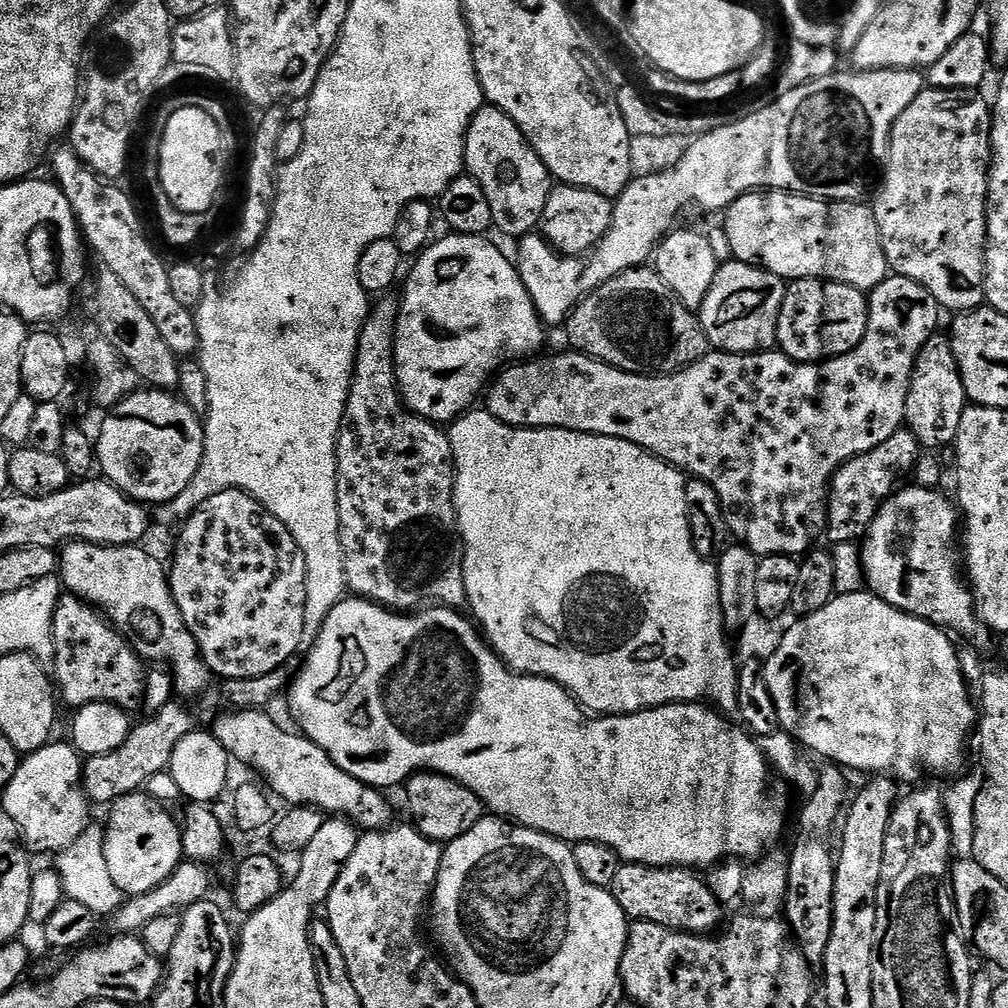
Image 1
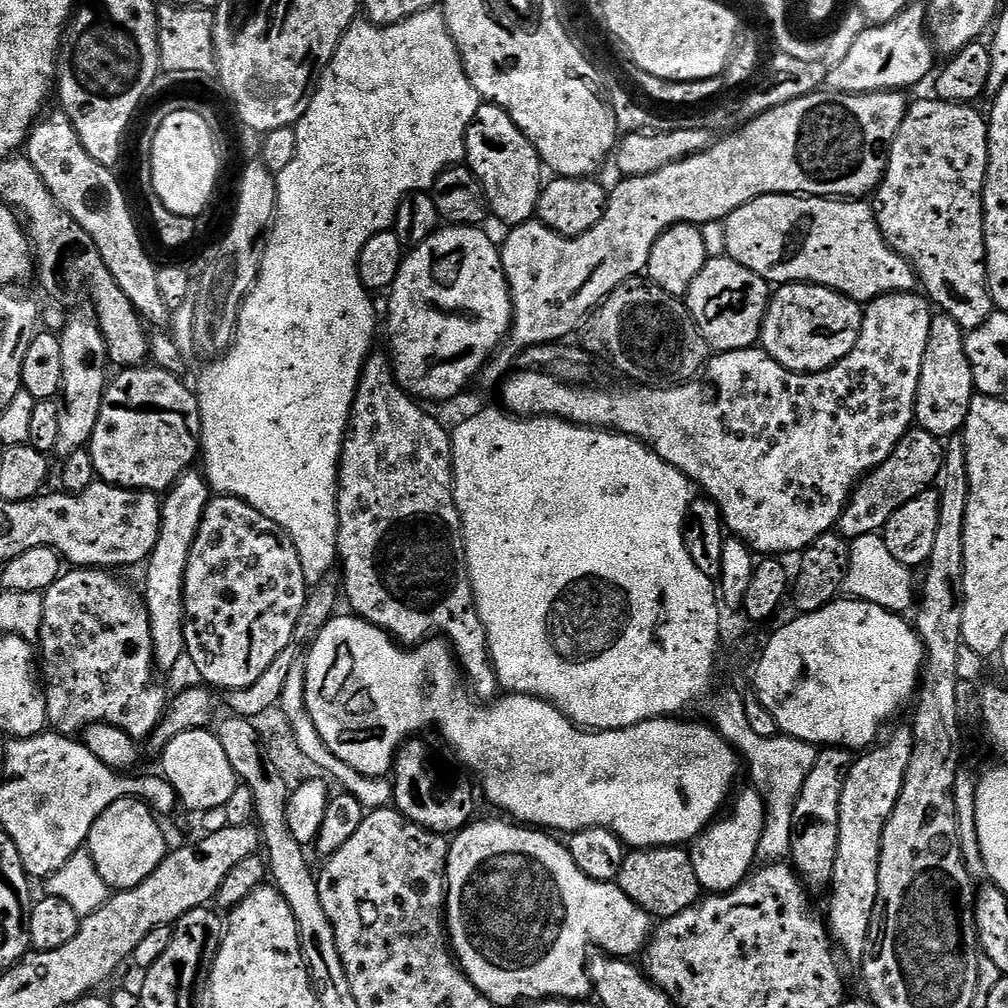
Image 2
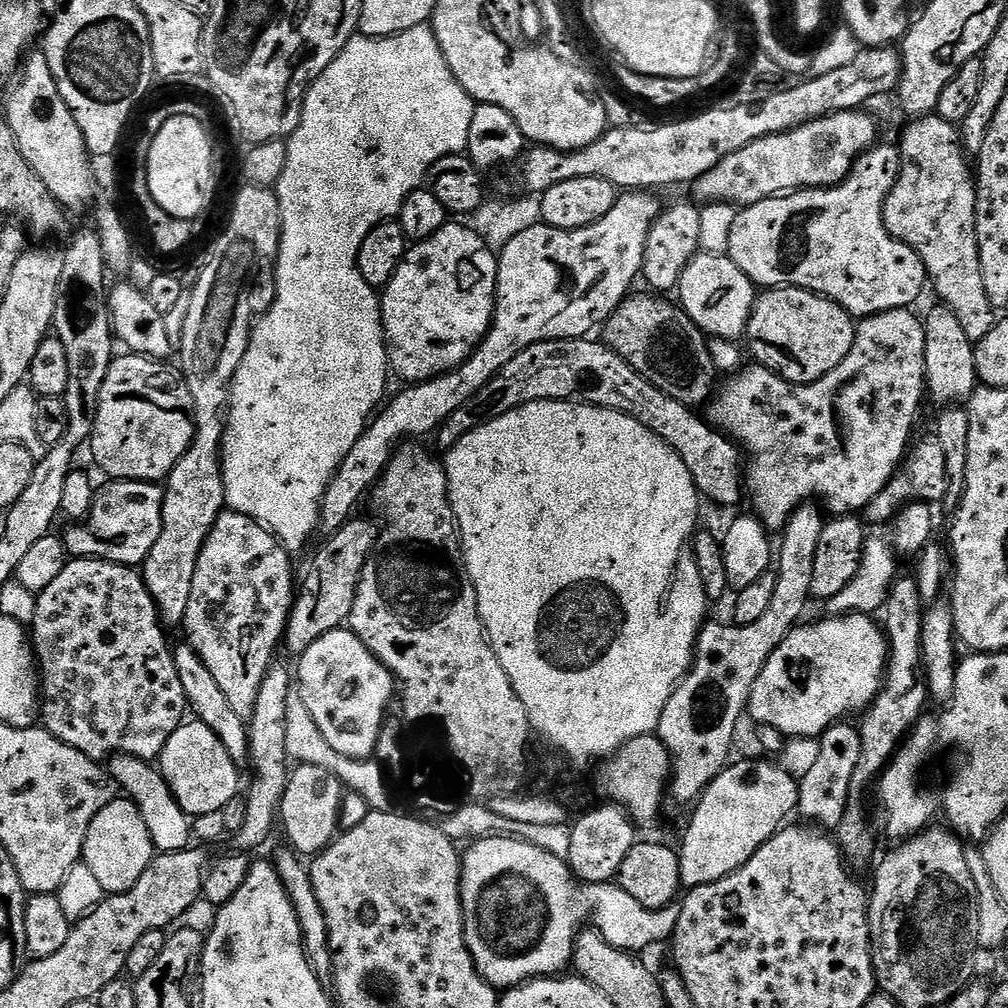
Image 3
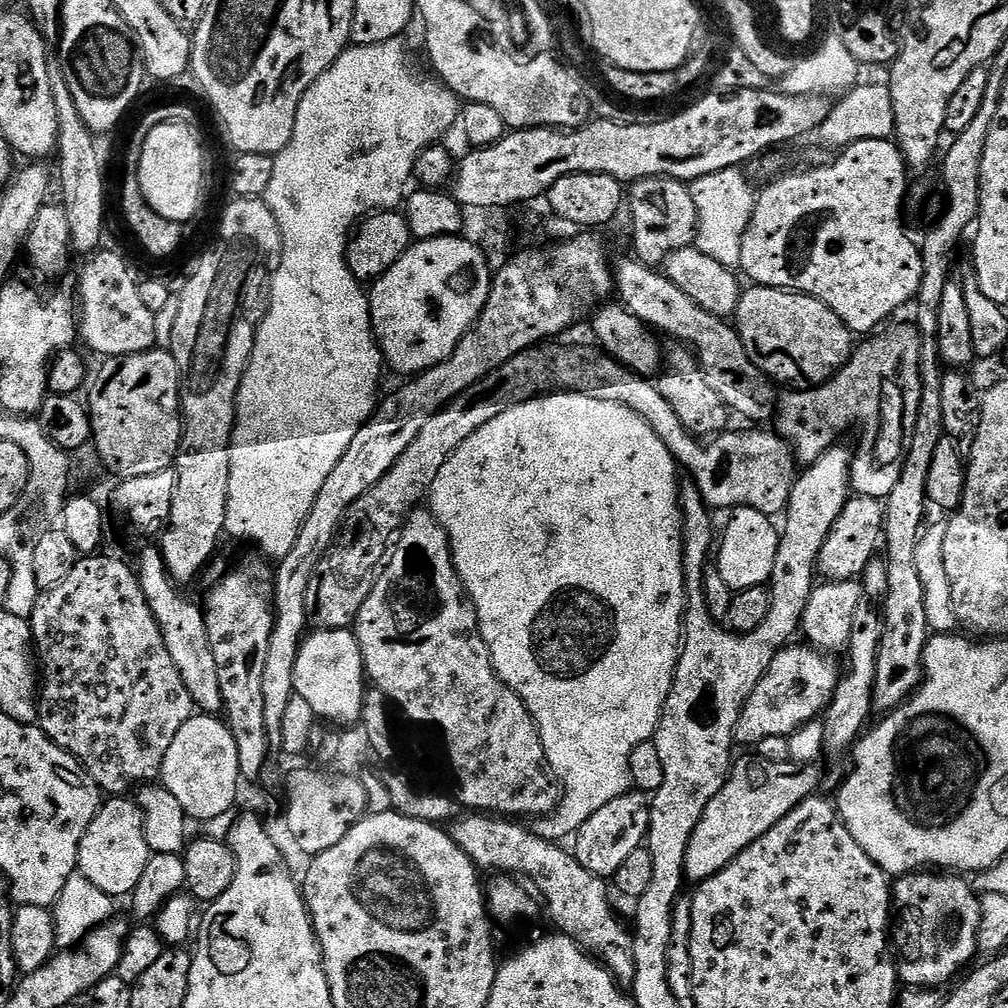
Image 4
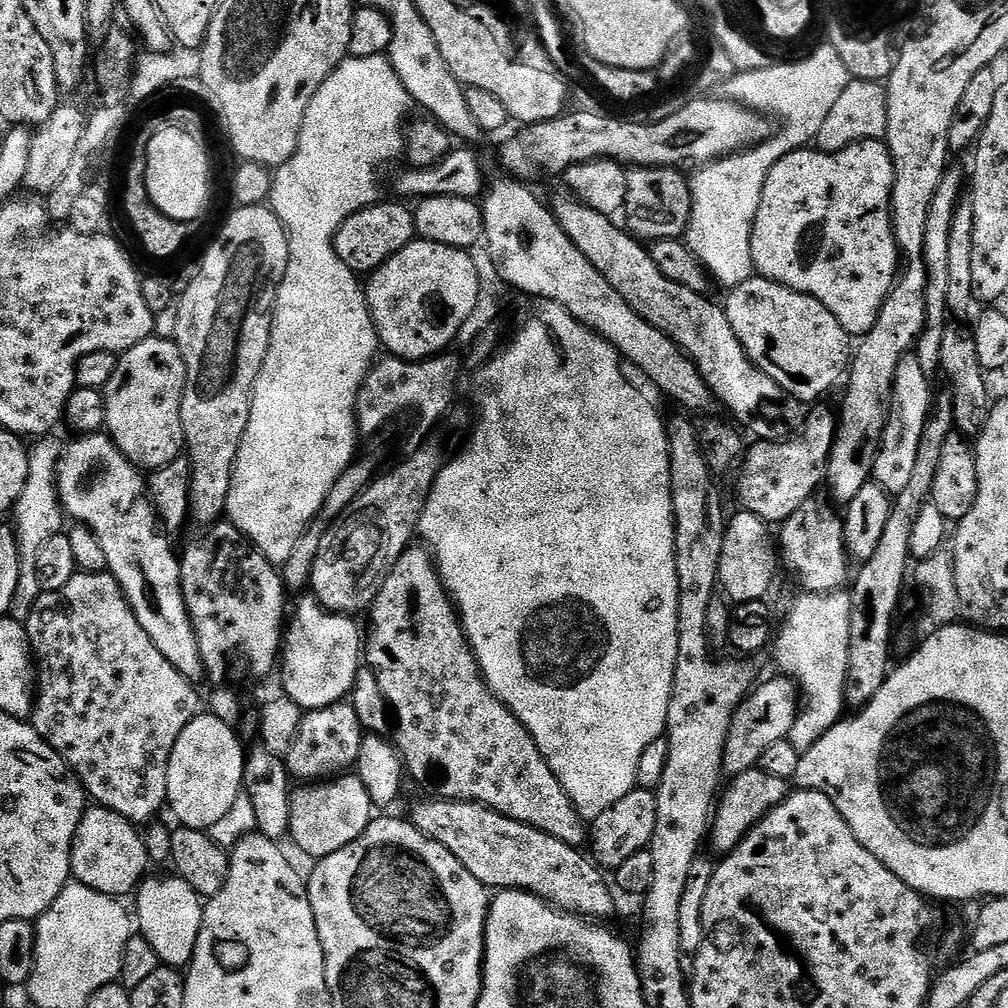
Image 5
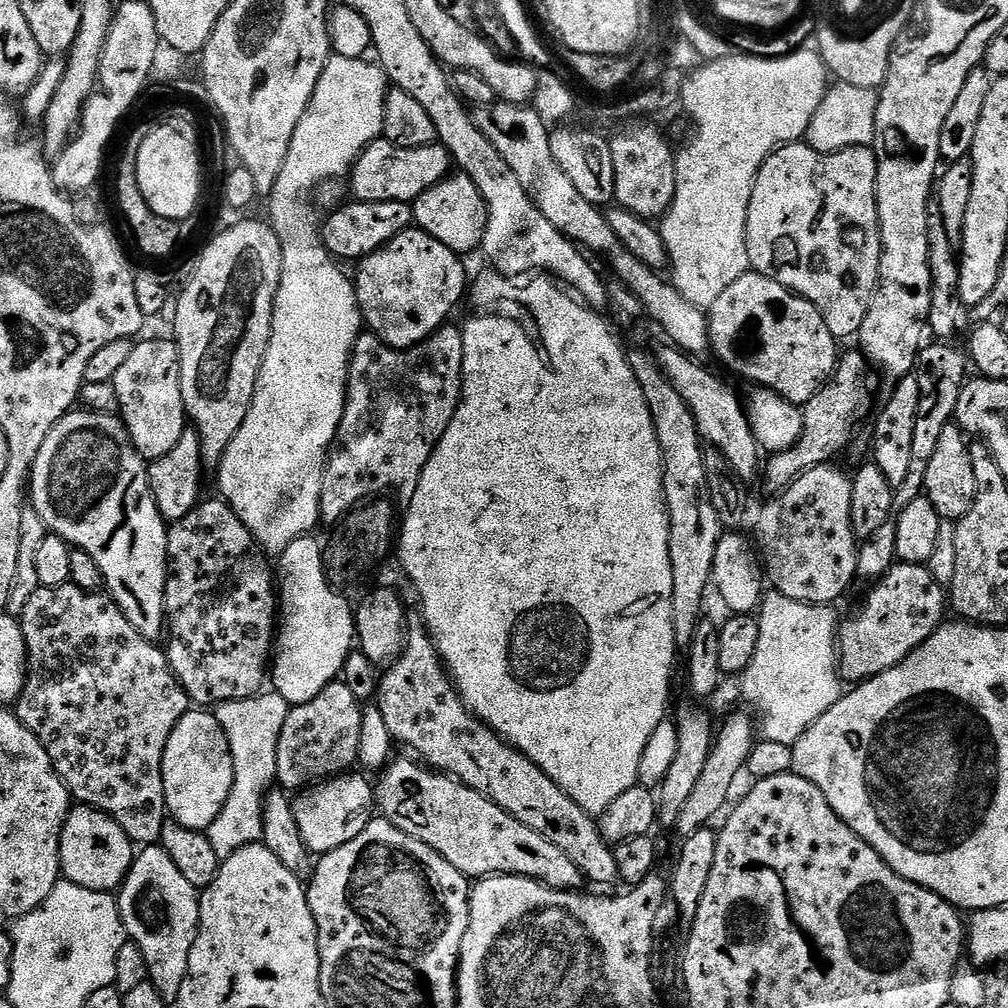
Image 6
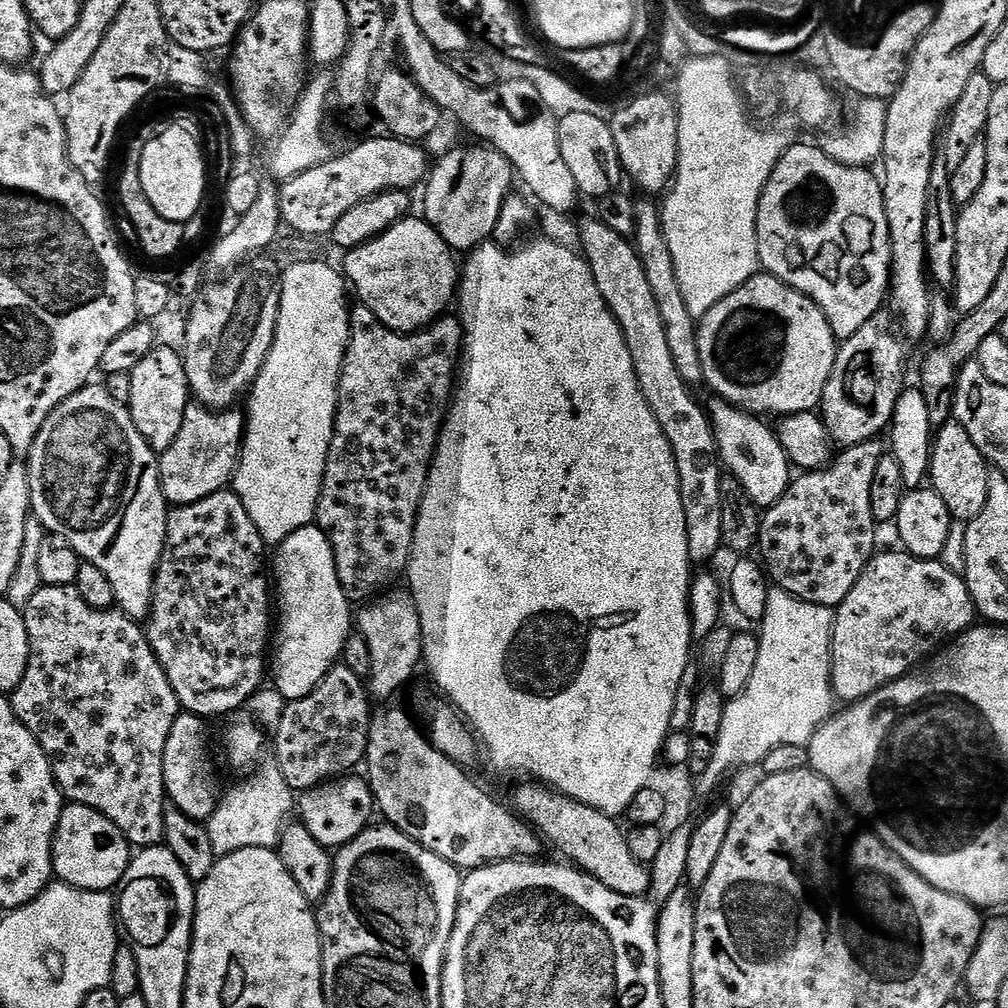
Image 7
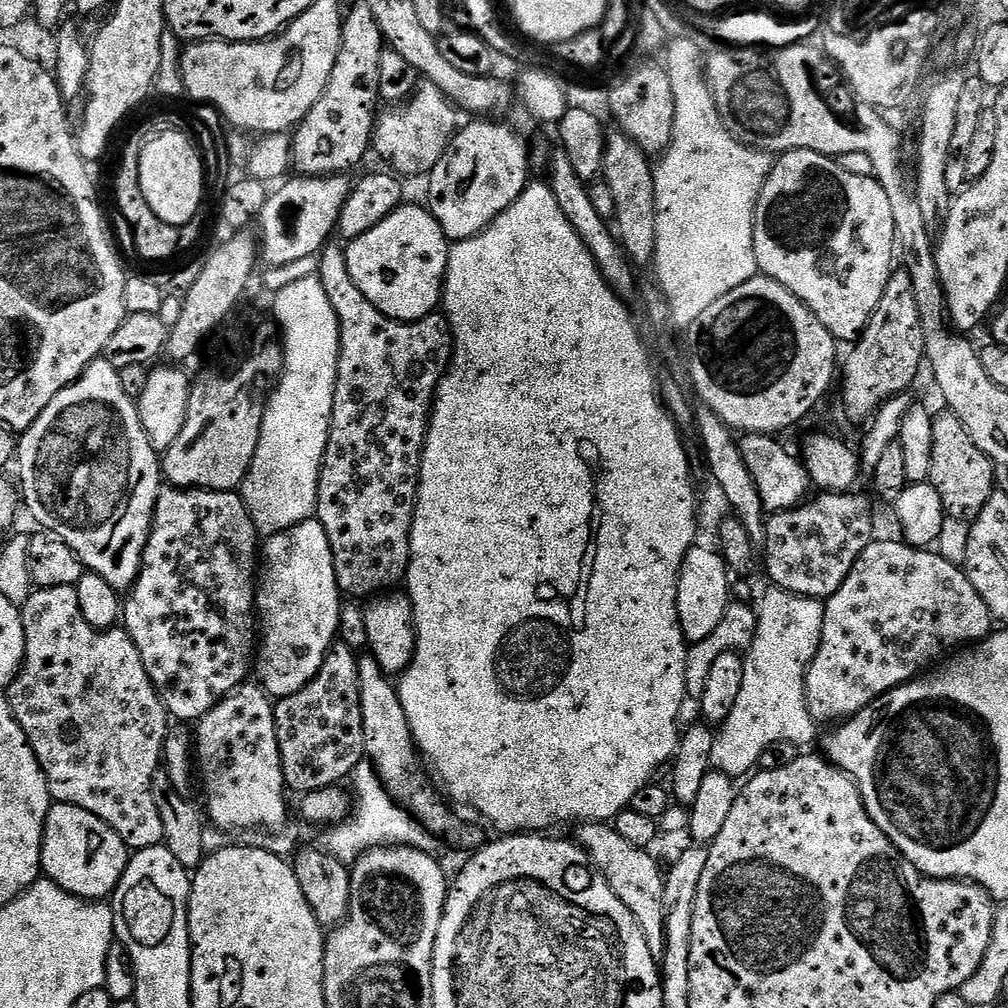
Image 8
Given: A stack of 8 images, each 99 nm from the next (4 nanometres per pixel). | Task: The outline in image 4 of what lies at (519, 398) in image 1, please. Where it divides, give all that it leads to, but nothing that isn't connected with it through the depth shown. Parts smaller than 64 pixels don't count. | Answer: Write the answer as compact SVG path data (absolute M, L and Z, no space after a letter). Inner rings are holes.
M891 324L869 335L865 339L868 341L853 351L847 364L831 380L814 388L785 391L774 407L775 431L804 466L822 458L851 424L860 428L860 453L855 453L850 465L850 488L857 496L869 496L881 502L890 495L898 477L896 468L880 468L884 460L896 456L896 448L876 448L876 432L880 432L880 424L888 424L888 420L880 420L880 412L884 412L880 408L880 376L904 376L908 380L908 392L916 392L916 382L921 379L919 334L908 324Z

